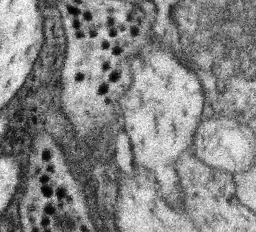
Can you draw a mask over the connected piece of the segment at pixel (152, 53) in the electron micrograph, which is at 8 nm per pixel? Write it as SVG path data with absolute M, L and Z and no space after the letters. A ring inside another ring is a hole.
M155 34L154 40L130 56L129 62L133 80L118 105L130 138L133 161L139 168L154 173L152 178L160 183L166 201L176 207L180 205L180 185L175 163L182 152L193 145L193 137L204 109L203 87L196 73L178 61L177 55Z

